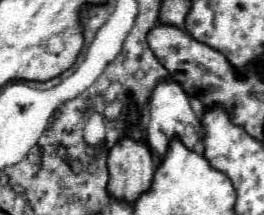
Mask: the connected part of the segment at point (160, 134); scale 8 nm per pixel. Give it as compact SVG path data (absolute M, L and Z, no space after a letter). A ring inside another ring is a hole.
M162 80L156 88L154 94L150 98L150 122L148 122L148 148L152 150L152 154L156 154L158 158L166 156L168 144L172 138L178 138L186 148L194 150L196 142L202 136L202 124L196 118L190 102L188 102L188 94L182 90L182 86L178 86L178 82L174 80Z

